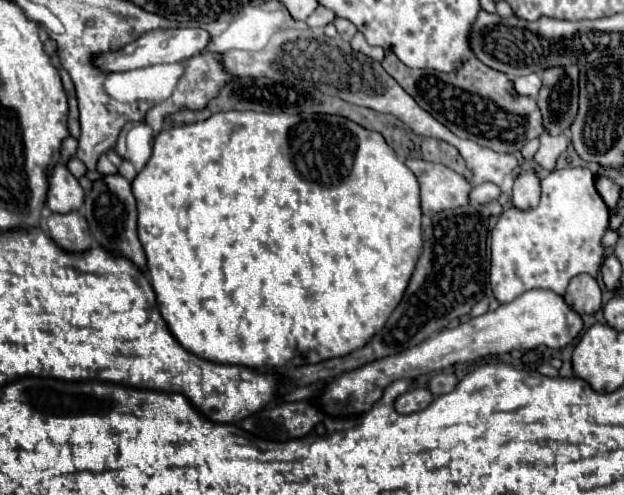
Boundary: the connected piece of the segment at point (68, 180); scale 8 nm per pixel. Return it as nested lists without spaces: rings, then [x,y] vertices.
[[[58,163],[50,171],[48,183],[50,185],[48,185],[46,207],[52,213],[72,213],[72,209],[76,211],[80,209],[80,205],[84,203],[84,189],[62,163]]]

